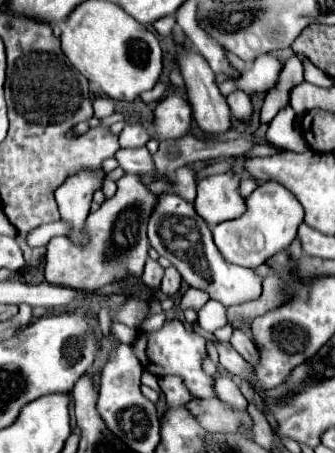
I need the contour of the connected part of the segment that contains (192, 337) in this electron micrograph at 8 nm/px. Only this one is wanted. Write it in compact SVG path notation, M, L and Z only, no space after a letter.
M166 321L164 327L156 333L138 333L134 341L134 353L140 359L142 367L156 377L178 375L184 379L186 387L198 399L215 396L213 379L202 371L202 359L206 355L206 339L194 333L190 327L184 327L180 321Z

